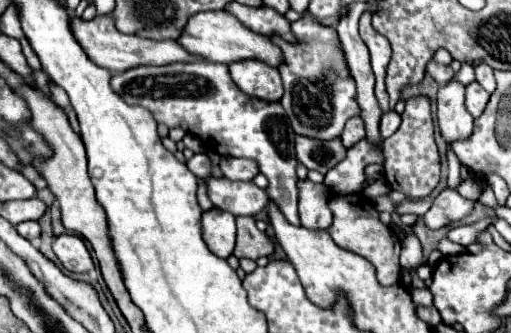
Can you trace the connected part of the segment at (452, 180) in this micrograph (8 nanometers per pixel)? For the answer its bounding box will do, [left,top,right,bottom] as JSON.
[447,144,463,189]

